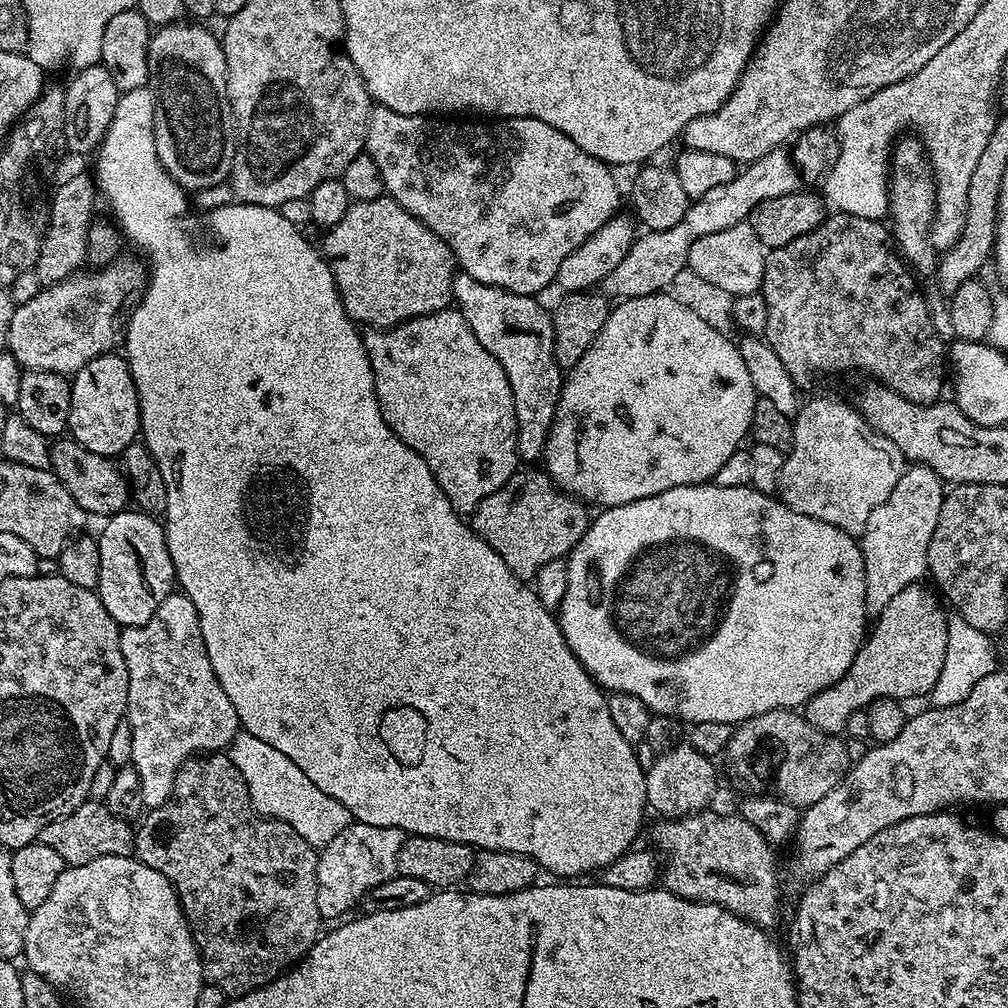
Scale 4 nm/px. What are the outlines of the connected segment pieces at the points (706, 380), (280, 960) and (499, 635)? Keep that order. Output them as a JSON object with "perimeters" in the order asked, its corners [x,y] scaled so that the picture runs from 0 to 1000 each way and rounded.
{"perimeters":[[[[664,292],[634,294],[624,298],[615,298],[604,309],[601,323],[597,323],[593,335],[589,335],[585,347],[573,355],[571,362],[563,366],[556,383],[554,407],[550,411],[550,419],[544,428],[542,442],[538,453],[539,463],[549,478],[557,486],[563,488],[580,501],[595,500],[596,505],[617,502],[625,498],[633,498],[633,494],[645,494],[649,490],[657,490],[657,486],[665,486],[669,482],[685,482],[686,480],[701,480],[709,477],[713,464],[720,459],[724,450],[735,447],[734,440],[744,430],[744,415],[748,415],[748,399],[751,392],[748,379],[744,379],[744,371],[740,368],[740,359],[736,359],[736,351],[729,340],[726,341],[701,317],[693,313],[683,302],[670,298]]],[[[221,745],[195,748],[179,761],[173,772],[173,780],[169,784],[169,792],[165,792],[161,800],[150,803],[138,814],[133,825],[133,848],[136,853],[149,859],[149,863],[157,863],[157,867],[161,867],[171,877],[179,893],[179,902],[183,904],[183,910],[187,912],[187,921],[190,925],[194,940],[198,943],[198,957],[202,963],[202,971],[205,975],[220,981],[223,989],[242,988],[254,980],[264,978],[269,972],[275,972],[287,960],[297,956],[319,928],[319,920],[317,921],[319,910],[315,903],[315,879],[313,878],[314,842],[310,841],[308,835],[304,835],[304,831],[300,831],[300,827],[292,823],[292,819],[284,819],[284,815],[269,813],[267,810],[261,810],[255,806],[254,801],[248,796],[244,776],[240,768],[236,768],[236,760],[232,760],[232,756]]],[[[144,85],[137,89],[119,92],[119,100],[113,109],[113,117],[103,134],[103,140],[99,142],[97,150],[94,152],[95,171],[93,178],[95,189],[107,201],[107,206],[111,209],[110,217],[117,223],[122,237],[131,242],[136,242],[145,253],[151,254],[151,266],[149,262],[149,273],[143,288],[143,294],[139,301],[131,307],[126,318],[123,330],[123,340],[121,342],[122,352],[127,358],[127,366],[133,375],[133,383],[137,387],[137,399],[139,400],[139,433],[141,439],[149,446],[153,458],[157,458],[157,466],[161,466],[161,478],[165,478],[165,506],[161,513],[163,522],[163,533],[169,546],[169,554],[173,558],[175,566],[175,579],[178,586],[192,597],[192,605],[196,605],[196,621],[200,621],[200,637],[204,637],[204,649],[208,649],[208,661],[212,661],[212,669],[216,677],[220,677],[220,685],[224,685],[224,692],[228,692],[232,704],[238,713],[238,721],[241,725],[252,728],[252,732],[260,732],[272,744],[284,748],[319,788],[327,788],[327,792],[335,792],[339,800],[349,809],[350,814],[355,817],[366,817],[367,819],[383,819],[384,821],[394,821],[405,829],[426,829],[427,831],[438,831],[446,835],[458,835],[468,838],[469,842],[482,845],[505,845],[514,847],[529,853],[537,862],[549,865],[552,871],[579,871],[582,865],[590,866],[596,861],[600,861],[609,851],[613,851],[618,845],[624,844],[632,836],[631,828],[635,825],[635,820],[639,817],[639,806],[641,807],[641,780],[639,779],[640,759],[635,759],[635,754],[631,751],[632,743],[624,734],[617,732],[617,724],[609,720],[609,712],[605,712],[605,700],[600,684],[596,683],[584,667],[580,665],[573,653],[565,645],[562,633],[556,624],[555,614],[550,610],[549,604],[538,601],[538,597],[532,591],[531,582],[525,581],[521,576],[514,574],[494,554],[494,550],[486,541],[474,532],[457,509],[453,508],[452,503],[442,494],[438,482],[431,474],[427,462],[387,423],[381,418],[381,412],[377,406],[377,400],[373,394],[373,380],[371,371],[367,363],[367,355],[361,346],[360,332],[355,328],[354,322],[343,312],[339,304],[339,296],[333,287],[333,281],[329,275],[329,269],[325,259],[321,257],[318,247],[313,242],[304,240],[304,236],[298,231],[297,226],[288,224],[284,216],[280,216],[278,209],[272,206],[261,206],[255,202],[218,202],[215,206],[210,206],[207,210],[202,210],[197,214],[194,210],[187,207],[188,191],[175,182],[173,177],[161,165],[157,157],[157,149],[153,145],[153,125],[151,124],[151,114],[153,105],[151,104],[151,89]]]]}

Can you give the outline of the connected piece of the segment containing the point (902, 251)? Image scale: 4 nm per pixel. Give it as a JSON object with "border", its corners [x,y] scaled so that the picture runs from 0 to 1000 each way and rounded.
{"border":[[[894,138],[883,151],[883,174],[881,177],[881,208],[883,211],[883,230],[887,235],[888,245],[892,253],[899,259],[906,271],[928,271],[931,261],[931,251],[921,238],[921,231],[925,228],[925,215],[929,213],[929,175],[925,172],[925,162],[921,160],[921,152],[912,138]]]}

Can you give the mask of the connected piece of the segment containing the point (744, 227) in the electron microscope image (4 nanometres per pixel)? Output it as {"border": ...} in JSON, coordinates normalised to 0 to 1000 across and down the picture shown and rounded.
{"border":[[[745,221],[724,224],[724,228],[712,228],[712,232],[700,232],[685,244],[682,269],[688,270],[698,282],[711,286],[714,290],[723,290],[729,296],[736,292],[748,292],[754,289],[758,279],[758,255],[760,247],[757,240],[748,232]]]}

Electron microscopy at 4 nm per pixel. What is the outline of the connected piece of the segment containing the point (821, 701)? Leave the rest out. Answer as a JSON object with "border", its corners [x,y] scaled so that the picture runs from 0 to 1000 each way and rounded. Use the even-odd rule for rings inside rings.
{"border":[[[916,578],[904,579],[886,596],[881,597],[869,612],[857,639],[854,640],[851,650],[848,651],[843,664],[839,665],[839,669],[830,678],[825,678],[819,685],[813,686],[797,699],[796,709],[798,714],[804,716],[804,720],[815,724],[816,727],[834,729],[838,725],[843,709],[849,704],[860,703],[869,694],[883,691],[899,696],[901,692],[911,692],[915,689],[918,691],[924,688],[938,653],[940,611],[933,601],[934,596],[930,588],[924,582],[921,584],[918,581],[920,580]]]}

